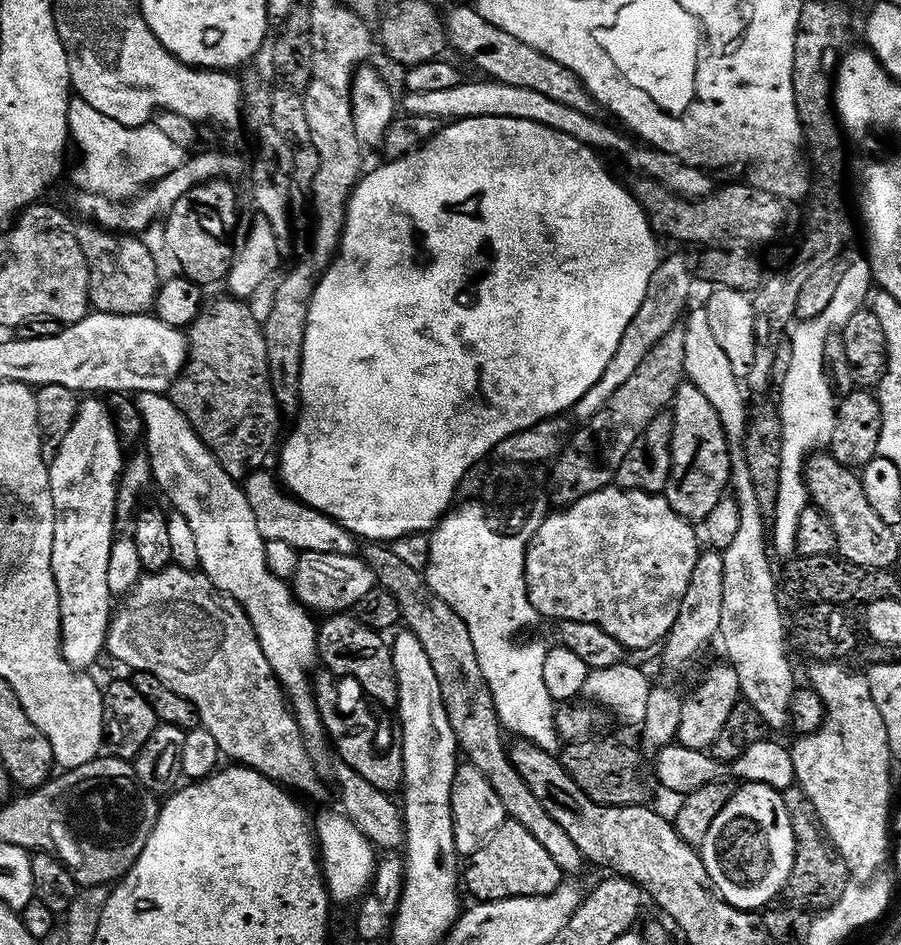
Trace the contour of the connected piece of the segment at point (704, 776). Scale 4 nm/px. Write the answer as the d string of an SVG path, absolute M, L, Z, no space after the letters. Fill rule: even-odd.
M768 738L750 746L742 758L735 760L730 766L730 770L727 765L716 760L709 753L694 751L678 742L659 749L656 756L658 758L656 764L654 760L654 772L659 785L661 782L666 789L678 796L700 792L711 784L725 781L727 772L732 772L733 776L740 778L743 783L770 785L779 792L788 791L796 782L796 770L791 751L786 746L784 748L776 742L771 742L771 739Z

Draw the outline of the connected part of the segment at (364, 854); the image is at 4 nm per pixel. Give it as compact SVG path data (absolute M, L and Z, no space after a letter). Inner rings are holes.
M339 811L336 812L328 812L320 821L315 821L314 831L318 841L318 855L322 861L324 883L328 885L329 897L335 903L337 900L340 904L354 903L355 905L365 895L363 892L367 888L369 891L370 885L375 881L378 852L372 841L353 820L349 820Z

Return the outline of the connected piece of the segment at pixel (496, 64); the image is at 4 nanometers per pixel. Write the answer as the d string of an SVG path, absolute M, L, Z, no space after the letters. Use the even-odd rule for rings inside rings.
M475 7L450 9L446 12L446 27L449 45L453 49L457 48L480 71L477 73L483 74L487 79L535 90L554 102L570 106L572 110L582 110L582 114L587 116L597 115L598 105L587 86L573 72L566 70L562 62L546 58L546 54L534 50L534 46L526 46L526 42L514 38L514 34L506 34L506 30L486 22L486 18L482 18Z

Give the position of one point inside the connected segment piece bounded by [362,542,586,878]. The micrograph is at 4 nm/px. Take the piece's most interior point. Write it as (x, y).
(479, 734)

